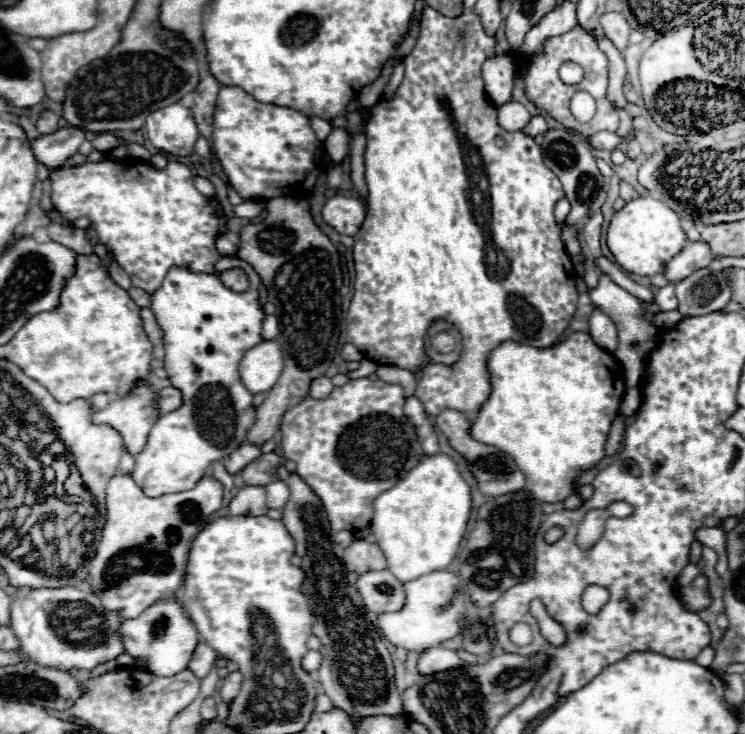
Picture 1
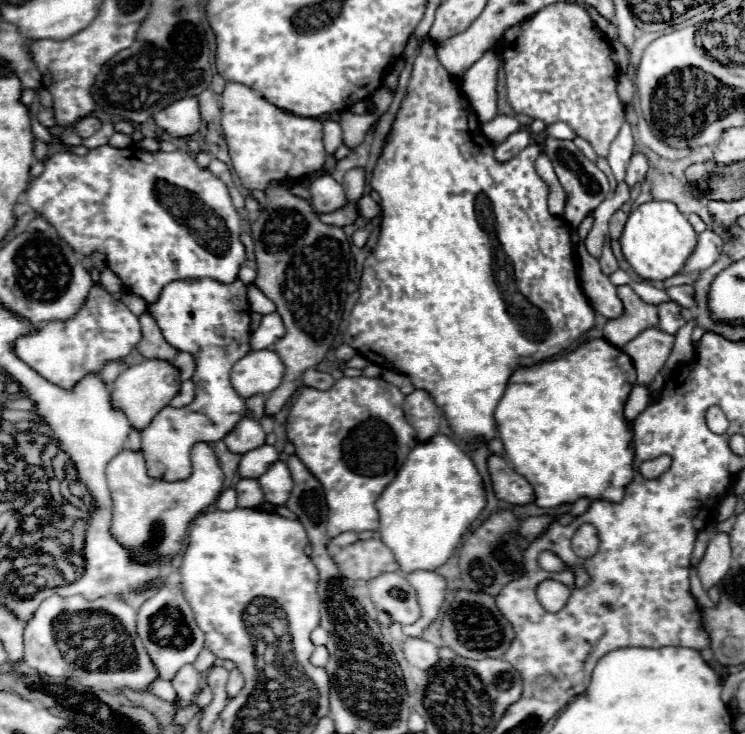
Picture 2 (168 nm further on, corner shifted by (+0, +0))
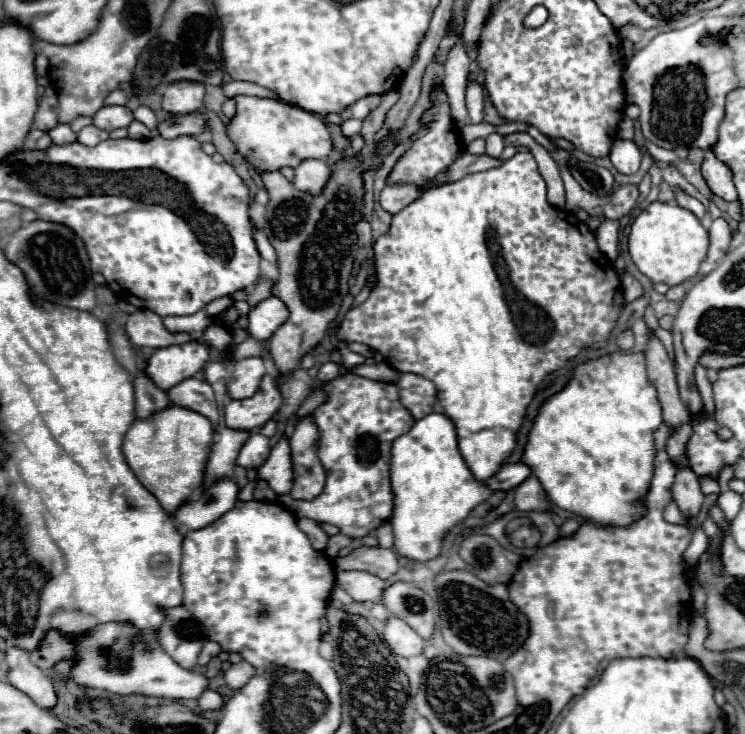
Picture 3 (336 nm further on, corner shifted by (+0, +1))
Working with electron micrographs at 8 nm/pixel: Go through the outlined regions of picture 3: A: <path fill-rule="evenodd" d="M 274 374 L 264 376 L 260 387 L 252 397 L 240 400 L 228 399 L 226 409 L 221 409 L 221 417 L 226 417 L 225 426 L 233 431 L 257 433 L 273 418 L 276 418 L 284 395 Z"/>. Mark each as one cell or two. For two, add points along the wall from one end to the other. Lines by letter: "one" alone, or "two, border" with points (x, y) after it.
A: one

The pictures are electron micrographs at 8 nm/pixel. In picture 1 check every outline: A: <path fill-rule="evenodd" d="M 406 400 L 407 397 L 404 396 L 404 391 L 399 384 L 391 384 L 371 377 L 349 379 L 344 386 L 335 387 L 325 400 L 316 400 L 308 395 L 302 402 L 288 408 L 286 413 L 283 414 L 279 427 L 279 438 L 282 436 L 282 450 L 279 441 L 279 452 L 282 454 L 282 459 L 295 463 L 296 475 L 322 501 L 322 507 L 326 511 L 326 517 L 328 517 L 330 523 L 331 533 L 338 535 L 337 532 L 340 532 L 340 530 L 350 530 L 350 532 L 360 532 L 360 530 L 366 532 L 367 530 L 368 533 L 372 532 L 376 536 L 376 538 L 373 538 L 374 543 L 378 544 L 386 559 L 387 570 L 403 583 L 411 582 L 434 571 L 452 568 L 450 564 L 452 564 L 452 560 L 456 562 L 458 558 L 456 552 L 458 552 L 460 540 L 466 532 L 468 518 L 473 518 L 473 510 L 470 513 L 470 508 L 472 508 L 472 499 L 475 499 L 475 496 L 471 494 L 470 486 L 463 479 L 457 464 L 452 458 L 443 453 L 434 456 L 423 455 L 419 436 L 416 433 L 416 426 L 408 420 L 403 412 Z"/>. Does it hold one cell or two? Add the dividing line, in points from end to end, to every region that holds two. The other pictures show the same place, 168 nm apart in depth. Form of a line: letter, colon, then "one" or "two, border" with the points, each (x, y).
A: two, border (423, 455), (405, 476), (384, 491), (373, 502), (372, 516), (367, 530)

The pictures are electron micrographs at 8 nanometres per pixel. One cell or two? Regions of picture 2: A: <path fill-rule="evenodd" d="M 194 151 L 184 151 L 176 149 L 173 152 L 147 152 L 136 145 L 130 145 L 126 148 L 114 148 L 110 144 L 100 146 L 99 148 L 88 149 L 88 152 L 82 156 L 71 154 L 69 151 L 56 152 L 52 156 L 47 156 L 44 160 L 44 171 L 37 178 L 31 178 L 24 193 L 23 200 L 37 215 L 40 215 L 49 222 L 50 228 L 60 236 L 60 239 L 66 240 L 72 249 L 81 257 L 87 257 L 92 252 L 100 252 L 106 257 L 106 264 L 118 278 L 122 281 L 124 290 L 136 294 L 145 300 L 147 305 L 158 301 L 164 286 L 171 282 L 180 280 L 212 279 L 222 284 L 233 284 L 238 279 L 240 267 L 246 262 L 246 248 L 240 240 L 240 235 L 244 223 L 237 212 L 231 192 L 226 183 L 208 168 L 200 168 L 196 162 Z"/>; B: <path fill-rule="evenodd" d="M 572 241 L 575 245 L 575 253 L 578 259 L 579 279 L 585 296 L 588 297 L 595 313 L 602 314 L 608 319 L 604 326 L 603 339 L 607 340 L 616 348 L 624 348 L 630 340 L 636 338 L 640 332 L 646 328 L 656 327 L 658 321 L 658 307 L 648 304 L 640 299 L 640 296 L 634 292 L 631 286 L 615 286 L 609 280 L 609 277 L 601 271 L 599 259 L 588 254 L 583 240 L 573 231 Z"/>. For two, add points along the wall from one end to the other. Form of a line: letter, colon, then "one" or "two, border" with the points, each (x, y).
A: one
B: two, border (617, 286), (616, 294), (622, 304), (622, 310), (616, 317), (608, 319)

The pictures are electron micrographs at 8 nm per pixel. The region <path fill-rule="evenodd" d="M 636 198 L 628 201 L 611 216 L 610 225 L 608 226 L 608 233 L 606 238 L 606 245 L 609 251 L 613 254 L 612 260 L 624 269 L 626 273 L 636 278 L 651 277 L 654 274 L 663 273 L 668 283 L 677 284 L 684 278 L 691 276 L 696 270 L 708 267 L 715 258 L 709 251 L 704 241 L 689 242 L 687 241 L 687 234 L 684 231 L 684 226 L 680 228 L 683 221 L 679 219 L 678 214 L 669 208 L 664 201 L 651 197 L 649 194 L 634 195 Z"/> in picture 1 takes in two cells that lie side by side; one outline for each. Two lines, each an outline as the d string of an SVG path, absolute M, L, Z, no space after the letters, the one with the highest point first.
M649 194L634 196L634 200L628 198L624 207L611 216L606 245L613 254L612 260L626 273L636 278L651 277L663 273L667 262L684 248L687 234L684 226L680 228L683 221L664 201Z
M704 241L689 242L664 267L663 276L668 283L677 284L696 270L708 267L715 258Z

